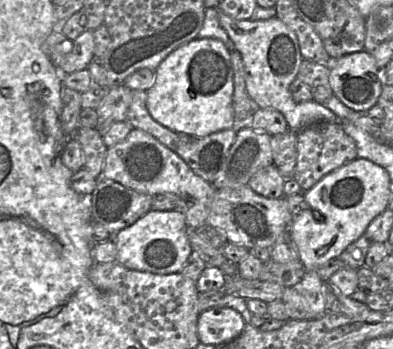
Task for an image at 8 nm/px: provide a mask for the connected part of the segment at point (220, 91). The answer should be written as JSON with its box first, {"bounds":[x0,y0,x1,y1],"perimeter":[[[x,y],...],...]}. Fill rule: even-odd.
{"bounds":[146,39,234,137],"perimeter":[[[193,39],[171,52],[155,73],[155,83],[146,94],[147,109],[158,123],[197,137],[233,128],[234,72],[230,50],[221,40]]]}

